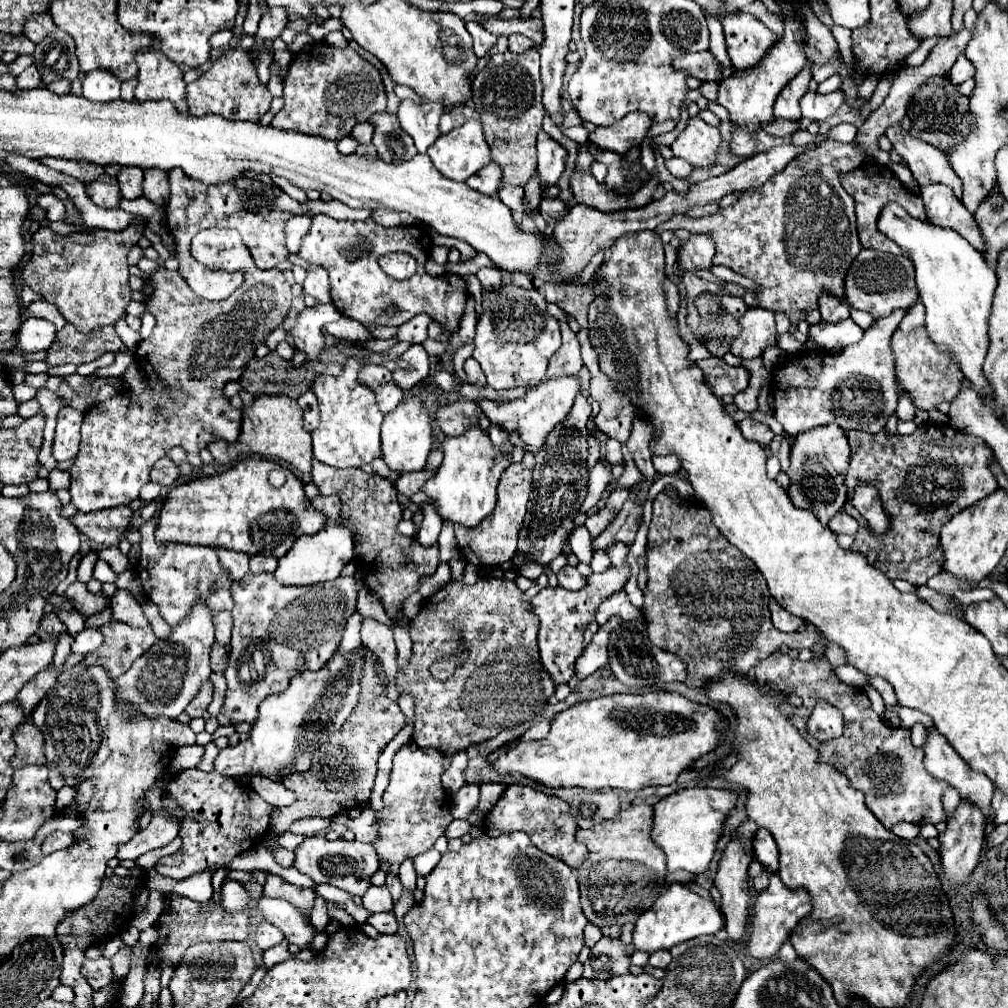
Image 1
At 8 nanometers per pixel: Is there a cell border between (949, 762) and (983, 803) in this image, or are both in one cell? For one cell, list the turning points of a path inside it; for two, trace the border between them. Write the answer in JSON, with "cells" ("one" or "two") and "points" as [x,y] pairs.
{"cells":"one","points":[[965,784]]}

